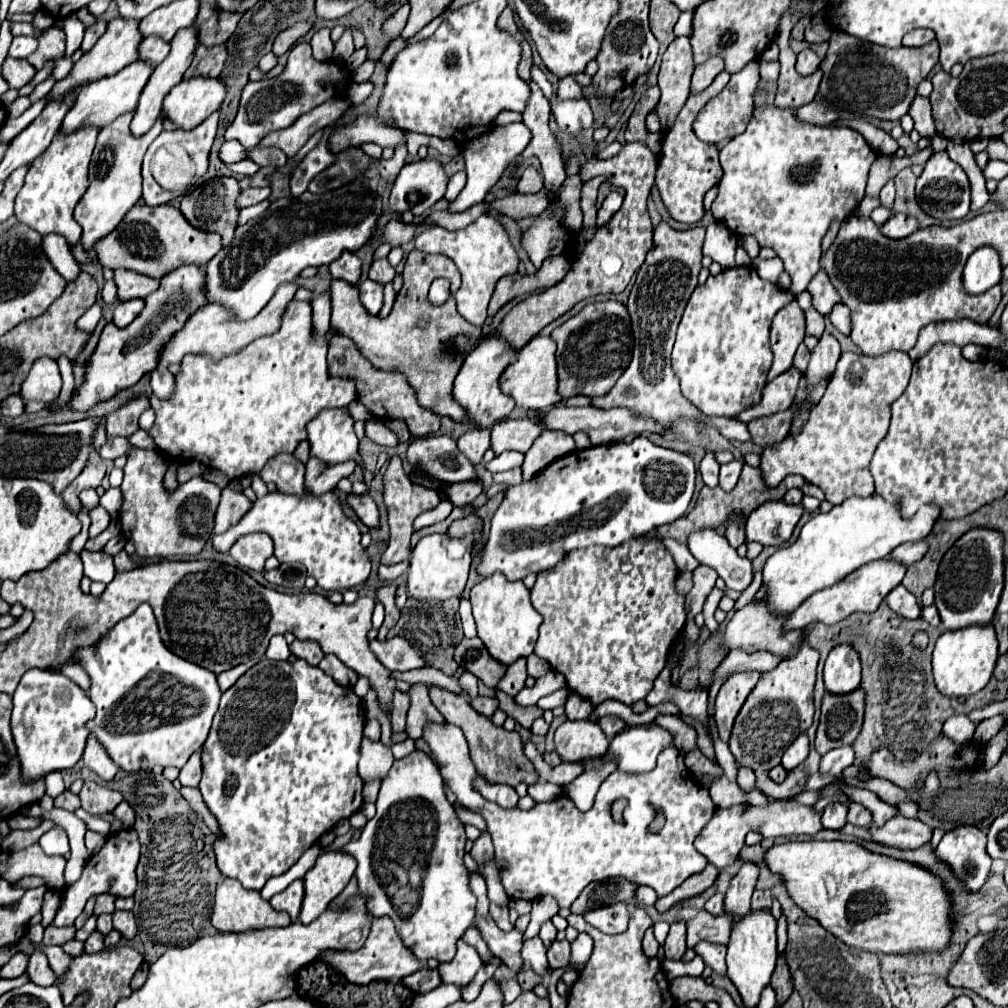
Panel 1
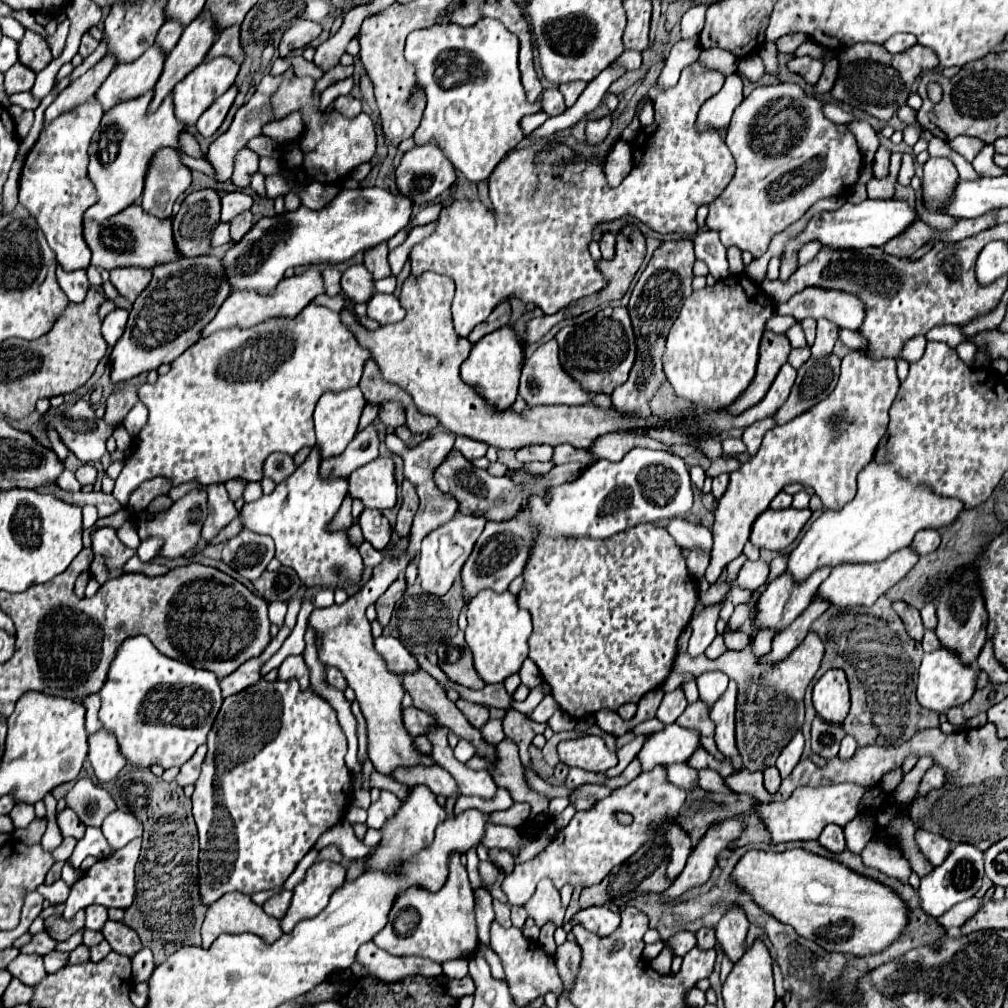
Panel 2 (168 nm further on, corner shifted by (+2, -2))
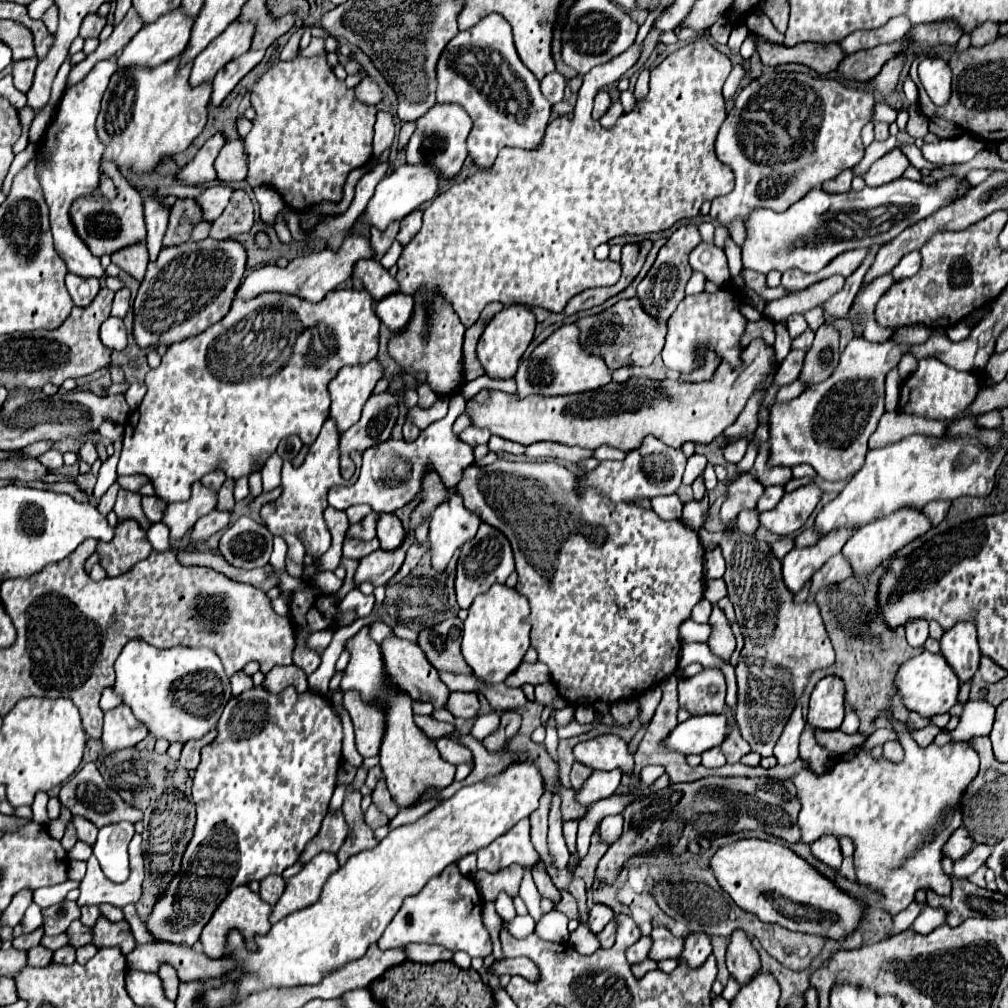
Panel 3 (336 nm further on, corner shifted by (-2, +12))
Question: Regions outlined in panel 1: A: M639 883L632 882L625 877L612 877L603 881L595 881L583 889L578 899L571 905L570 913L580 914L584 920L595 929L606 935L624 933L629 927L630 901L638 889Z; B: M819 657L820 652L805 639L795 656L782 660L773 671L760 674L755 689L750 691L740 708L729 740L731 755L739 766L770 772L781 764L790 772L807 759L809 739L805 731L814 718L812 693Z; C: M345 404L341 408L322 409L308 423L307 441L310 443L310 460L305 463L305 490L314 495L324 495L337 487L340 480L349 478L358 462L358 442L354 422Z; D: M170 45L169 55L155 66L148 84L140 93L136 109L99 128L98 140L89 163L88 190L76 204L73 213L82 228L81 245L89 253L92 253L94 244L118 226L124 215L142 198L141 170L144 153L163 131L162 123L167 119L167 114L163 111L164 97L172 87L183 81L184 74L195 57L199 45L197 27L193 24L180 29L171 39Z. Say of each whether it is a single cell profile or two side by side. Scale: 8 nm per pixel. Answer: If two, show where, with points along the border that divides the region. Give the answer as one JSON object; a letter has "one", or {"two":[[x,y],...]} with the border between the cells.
{"A":{"two":[[628,903],[626,901],[619,901],[606,906],[598,906],[587,910],[582,915]]},"B":{"two":[[804,733],[802,732],[783,751],[780,759],[781,763]]},"C":{"two":[[310,456],[315,456],[327,464],[342,462],[348,458],[357,459]]},"D":{"two":[[162,109],[152,126],[139,136],[136,136],[129,126],[135,110]]}}

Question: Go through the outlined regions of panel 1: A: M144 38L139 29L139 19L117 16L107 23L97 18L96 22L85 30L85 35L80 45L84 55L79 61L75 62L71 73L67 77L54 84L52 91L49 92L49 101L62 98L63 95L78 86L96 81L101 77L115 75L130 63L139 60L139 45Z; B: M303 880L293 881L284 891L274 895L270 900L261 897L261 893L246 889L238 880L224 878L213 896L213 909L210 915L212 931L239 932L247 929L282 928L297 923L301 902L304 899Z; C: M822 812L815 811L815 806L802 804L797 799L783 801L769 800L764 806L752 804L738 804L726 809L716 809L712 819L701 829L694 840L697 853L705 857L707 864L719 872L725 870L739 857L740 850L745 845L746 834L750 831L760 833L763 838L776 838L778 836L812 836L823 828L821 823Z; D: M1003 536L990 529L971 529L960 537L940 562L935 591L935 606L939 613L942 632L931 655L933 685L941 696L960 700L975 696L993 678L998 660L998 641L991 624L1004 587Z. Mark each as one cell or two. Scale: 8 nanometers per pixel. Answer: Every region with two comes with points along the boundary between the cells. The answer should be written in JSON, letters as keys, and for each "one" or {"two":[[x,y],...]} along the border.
{"A":{"two":[[107,23],[100,37],[84,53]]},"B":{"two":[[269,900],[268,902],[273,908],[284,911],[291,921]]},"C":"one","D":{"two":[[990,624],[975,624],[955,630],[942,631]]}}

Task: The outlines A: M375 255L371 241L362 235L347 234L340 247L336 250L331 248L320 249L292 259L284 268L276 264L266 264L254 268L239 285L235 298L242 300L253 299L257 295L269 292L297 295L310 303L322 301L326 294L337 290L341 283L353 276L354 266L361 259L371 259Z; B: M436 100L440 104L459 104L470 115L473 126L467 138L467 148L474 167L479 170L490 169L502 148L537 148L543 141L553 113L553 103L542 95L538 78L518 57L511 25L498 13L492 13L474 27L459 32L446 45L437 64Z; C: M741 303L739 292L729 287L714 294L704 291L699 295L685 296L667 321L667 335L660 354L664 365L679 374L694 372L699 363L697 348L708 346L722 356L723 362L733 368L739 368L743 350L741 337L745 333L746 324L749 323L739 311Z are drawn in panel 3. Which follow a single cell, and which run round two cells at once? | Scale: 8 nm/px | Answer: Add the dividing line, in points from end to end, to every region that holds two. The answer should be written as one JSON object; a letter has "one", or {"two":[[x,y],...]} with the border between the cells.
{"A":"one","B":"one","C":"one"}

